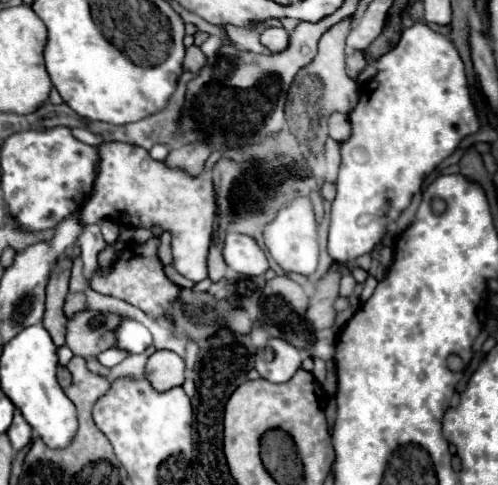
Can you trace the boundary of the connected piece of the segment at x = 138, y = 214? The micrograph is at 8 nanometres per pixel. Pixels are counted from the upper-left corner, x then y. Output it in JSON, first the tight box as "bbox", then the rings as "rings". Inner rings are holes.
{"bbox":[81,143,215,281],"rings":[[[103,143],[99,147],[99,175],[95,179],[95,191],[87,205],[83,207],[81,221],[85,225],[99,223],[103,219],[115,221],[121,227],[145,227],[151,229],[159,225],[163,231],[171,233],[171,251],[173,251],[173,267],[191,281],[203,281],[207,277],[207,253],[213,235],[213,219],[215,219],[215,193],[209,177],[191,177],[183,169],[167,167],[163,161],[151,159],[149,151],[129,143]]]}

